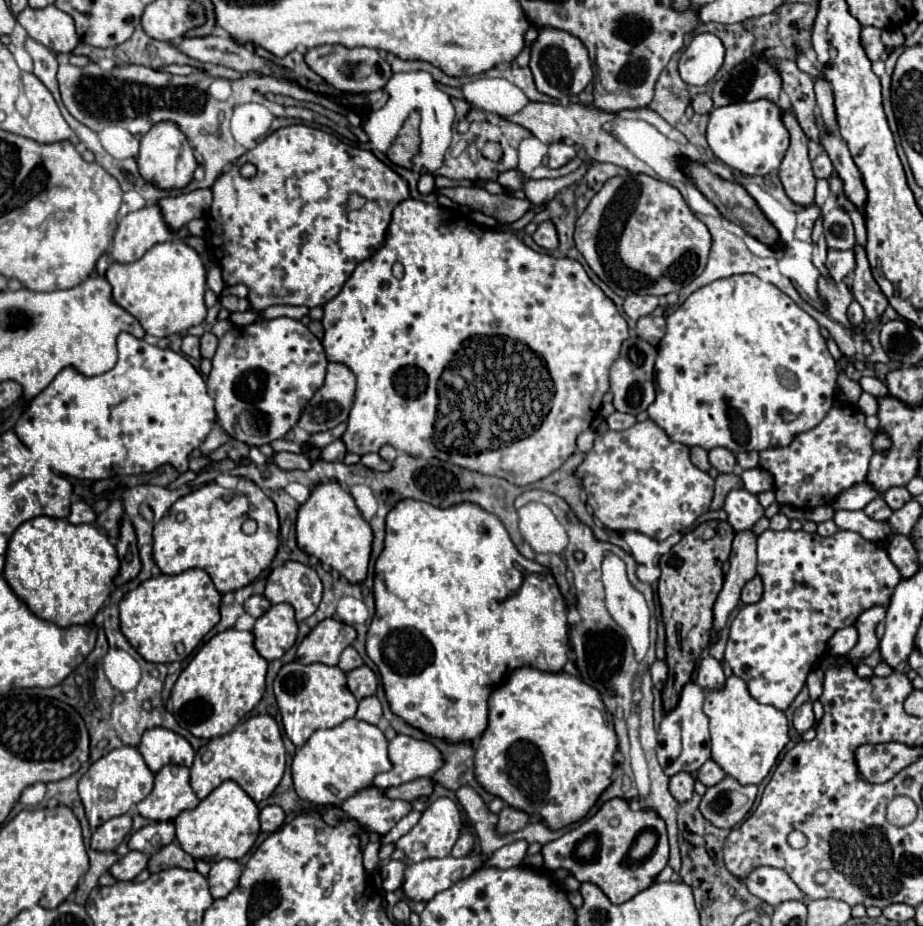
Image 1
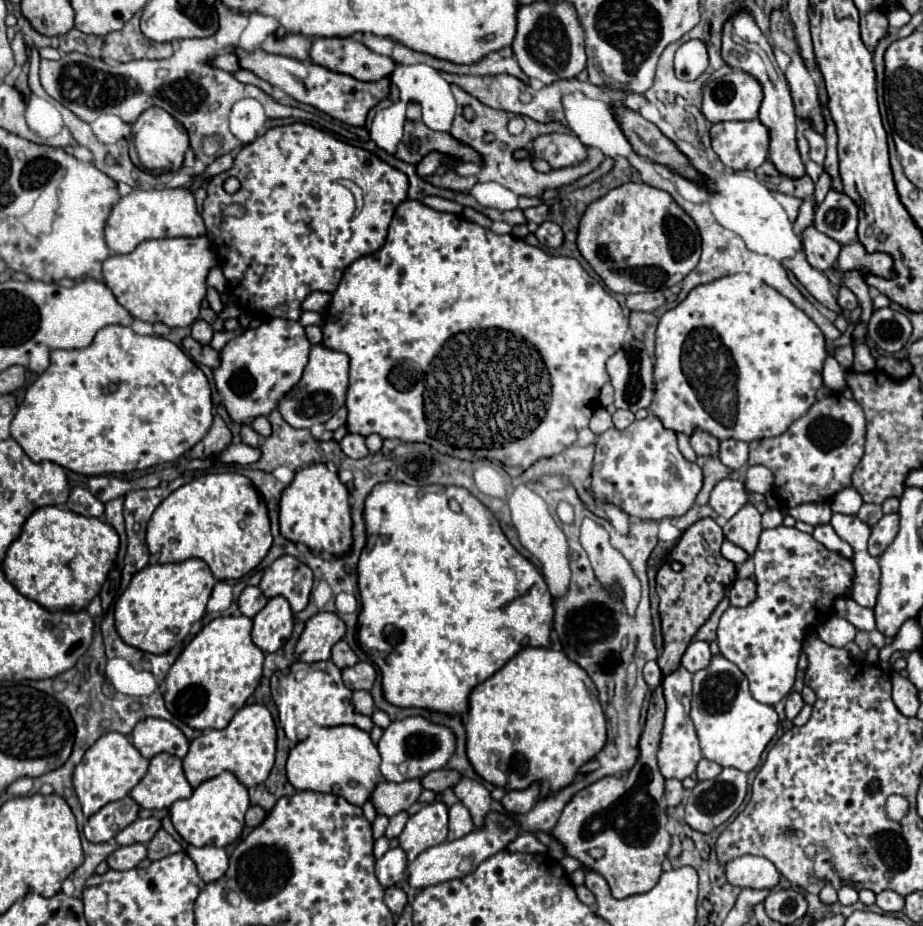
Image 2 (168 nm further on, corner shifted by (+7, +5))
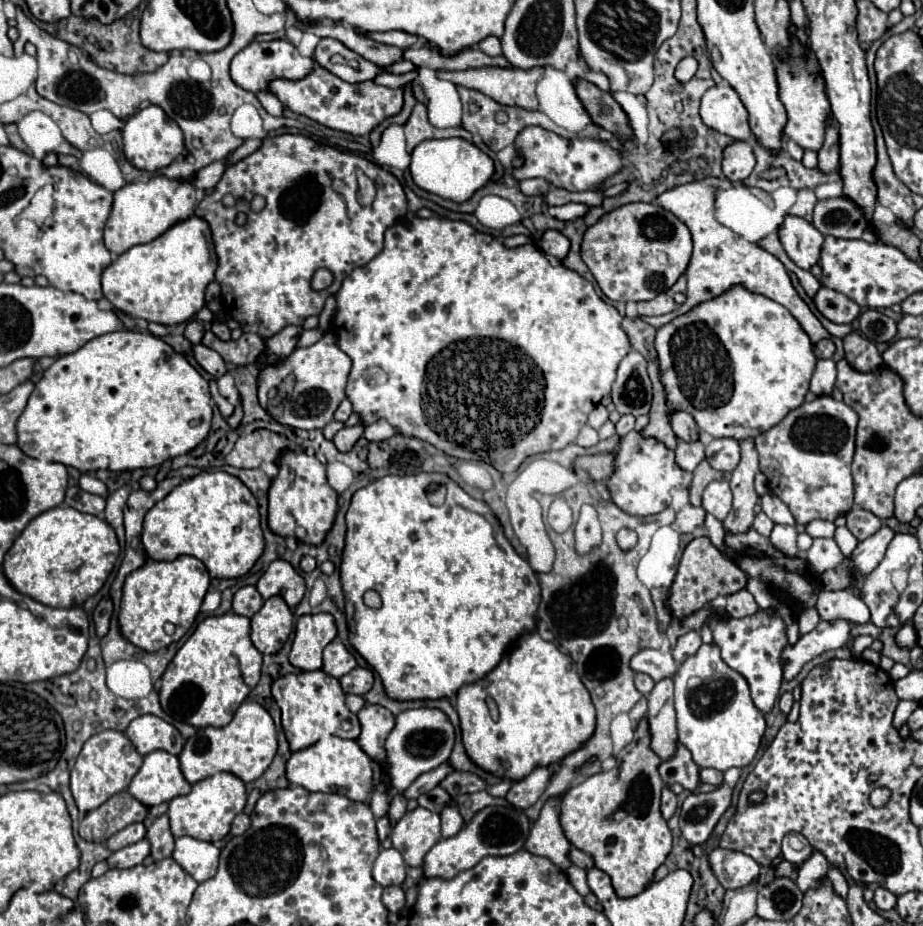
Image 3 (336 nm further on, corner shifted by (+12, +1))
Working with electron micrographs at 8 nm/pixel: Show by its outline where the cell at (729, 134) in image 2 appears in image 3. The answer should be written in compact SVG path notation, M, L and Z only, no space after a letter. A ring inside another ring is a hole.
M733 142L733 146L725 148L723 158L723 174L731 182L743 182L755 166L753 150L747 142Z

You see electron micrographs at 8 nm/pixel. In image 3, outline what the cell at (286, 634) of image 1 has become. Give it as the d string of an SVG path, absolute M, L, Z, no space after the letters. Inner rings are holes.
M281 596L265 600L263 608L251 618L251 640L261 654L275 654L287 642L293 628L293 612Z

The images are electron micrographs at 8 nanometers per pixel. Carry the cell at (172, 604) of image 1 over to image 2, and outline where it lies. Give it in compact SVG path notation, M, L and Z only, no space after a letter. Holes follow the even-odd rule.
M198 558L178 564L150 564L142 568L134 574L128 588L114 604L116 630L120 638L142 652L166 654L180 644L188 636L192 624L204 616L214 584L216 578L208 564Z

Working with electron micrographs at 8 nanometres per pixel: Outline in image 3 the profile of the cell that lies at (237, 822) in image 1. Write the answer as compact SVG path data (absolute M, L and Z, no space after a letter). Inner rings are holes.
M219 772L211 778L205 778L193 786L193 790L185 796L177 796L169 802L169 818L171 818L171 834L191 836L205 842L217 842L229 834L233 818L245 808L245 784L241 778L229 772Z

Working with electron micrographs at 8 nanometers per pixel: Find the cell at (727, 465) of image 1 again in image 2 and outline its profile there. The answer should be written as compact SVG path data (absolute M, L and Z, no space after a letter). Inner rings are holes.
M694 432L690 436L690 444L698 456L718 456L720 450L720 442L706 432Z

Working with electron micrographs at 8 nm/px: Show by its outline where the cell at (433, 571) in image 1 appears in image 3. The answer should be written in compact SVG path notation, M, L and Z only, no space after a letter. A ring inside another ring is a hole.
M421 472L421 474L415 474L415 476L393 476L393 474L383 476L383 478L375 480L373 484L367 484L365 488L361 488L353 494L349 510L345 514L345 522L347 522L347 534L345 534L345 548L343 548L343 558L341 558L339 572L341 572L343 594L345 594L345 614L347 614L347 624L349 624L349 642L369 662L369 666L375 672L379 672L379 676L383 680L383 686L387 690L387 696L391 696L395 700L453 698L463 684L477 682L477 678L483 678L485 674L489 674L489 670L493 670L493 666L497 666L497 662L503 658L505 650L509 648L509 644L515 638L535 630L535 614L537 614L537 606L539 606L539 600L541 600L537 574L533 572L529 562L515 552L515 548L511 546L511 542L507 540L507 536L503 532L503 526L495 518L493 510L483 500L471 498L447 474ZM429 484L443 484L447 488L447 498L441 506L429 504L429 500L427 500ZM367 590L375 590L381 596L383 604L381 604L379 610L367 608L363 604L363 594Z

